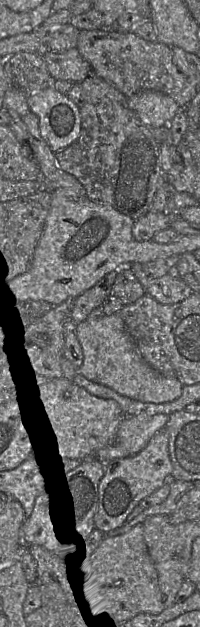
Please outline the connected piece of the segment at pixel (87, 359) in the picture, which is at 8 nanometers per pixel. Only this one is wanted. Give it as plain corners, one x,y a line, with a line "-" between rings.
120,314
87,318
76,326
76,335
84,354
78,371
87,379
145,403
167,403
182,395
184,385
179,380
161,374
143,359

